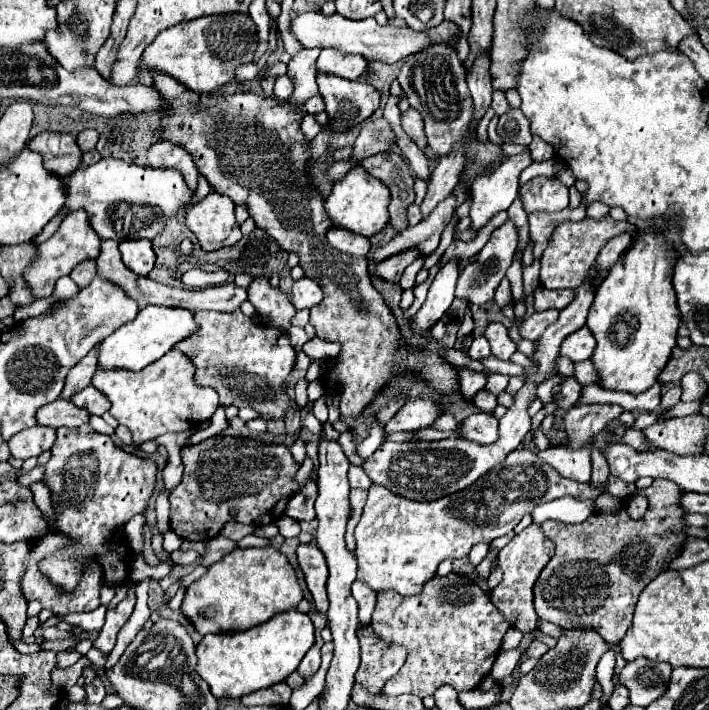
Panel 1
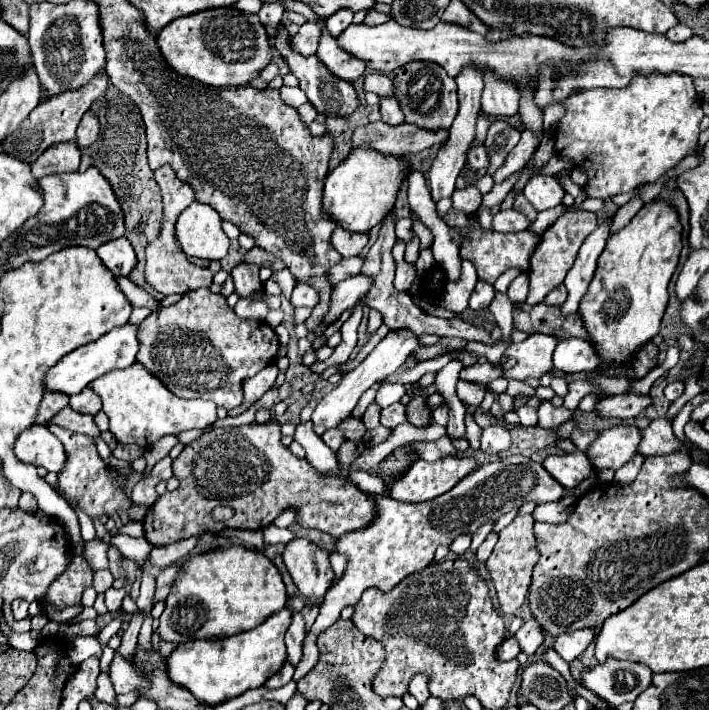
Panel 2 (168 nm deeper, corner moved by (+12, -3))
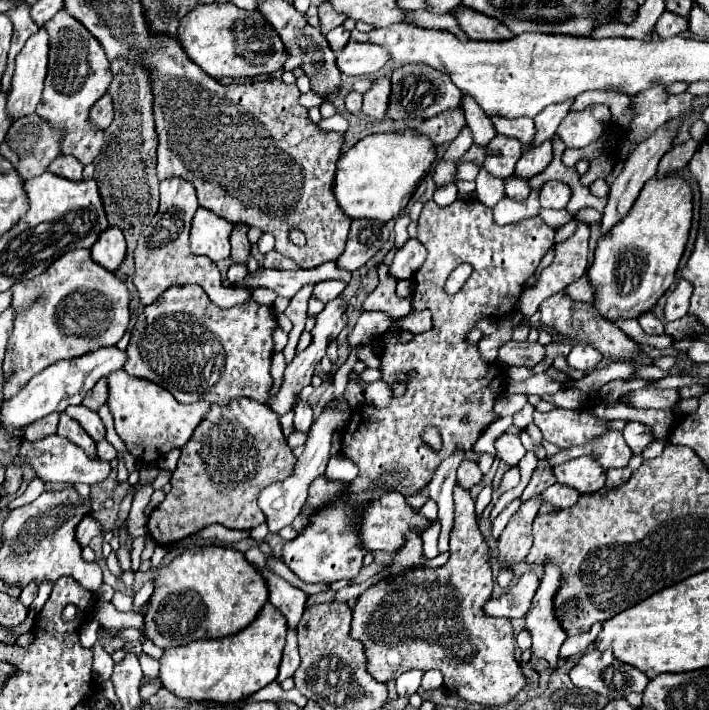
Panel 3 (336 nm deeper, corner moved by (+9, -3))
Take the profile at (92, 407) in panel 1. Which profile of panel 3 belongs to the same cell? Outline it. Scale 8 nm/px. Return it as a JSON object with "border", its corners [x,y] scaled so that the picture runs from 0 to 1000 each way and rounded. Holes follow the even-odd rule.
{"border":[[[142,532],[128,552],[123,552],[123,561],[117,561],[117,572],[123,572],[126,577],[137,577],[140,572],[145,572],[151,566],[151,532]]]}

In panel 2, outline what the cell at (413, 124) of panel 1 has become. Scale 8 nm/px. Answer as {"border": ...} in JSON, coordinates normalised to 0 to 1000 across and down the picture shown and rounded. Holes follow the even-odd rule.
{"border":[[[536,138],[536,155],[539,155],[539,172],[553,177],[561,177],[570,172],[570,161],[559,138]]]}

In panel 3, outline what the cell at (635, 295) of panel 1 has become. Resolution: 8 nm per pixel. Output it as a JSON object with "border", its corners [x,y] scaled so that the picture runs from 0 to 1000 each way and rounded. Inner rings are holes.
{"border":[[[958,248],[918,251],[910,256],[887,301],[850,330],[839,349],[831,392],[839,406],[839,434],[867,454],[898,448],[918,437],[952,394],[977,304],[977,268]]]}

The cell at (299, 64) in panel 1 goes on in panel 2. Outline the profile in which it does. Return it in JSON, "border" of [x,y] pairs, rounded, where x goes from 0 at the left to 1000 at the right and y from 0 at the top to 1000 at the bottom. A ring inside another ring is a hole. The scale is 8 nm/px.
{"border":[[[434,31],[423,37],[420,48],[412,54],[412,70],[417,70],[426,79],[440,79],[446,73],[449,54],[451,54],[451,37]]]}

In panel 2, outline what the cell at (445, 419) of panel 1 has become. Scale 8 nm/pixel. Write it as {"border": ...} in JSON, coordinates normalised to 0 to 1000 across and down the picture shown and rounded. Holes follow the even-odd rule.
{"border":[[[659,583],[654,592],[657,601],[659,620],[666,632],[677,632],[677,617],[680,611],[680,604],[673,599],[669,592],[667,585]]]}

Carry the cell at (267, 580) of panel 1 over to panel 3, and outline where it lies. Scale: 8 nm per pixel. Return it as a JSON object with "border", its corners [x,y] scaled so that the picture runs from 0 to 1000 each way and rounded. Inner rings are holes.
{"border":[[[275,769],[258,775],[244,792],[230,794],[216,806],[216,825],[219,828],[210,842],[207,862],[202,868],[202,893],[230,915],[258,910],[281,899],[309,899],[334,893],[360,873],[371,851],[377,848],[377,825],[365,814],[365,808],[360,808],[360,800],[346,789],[343,777],[317,769]]]}

